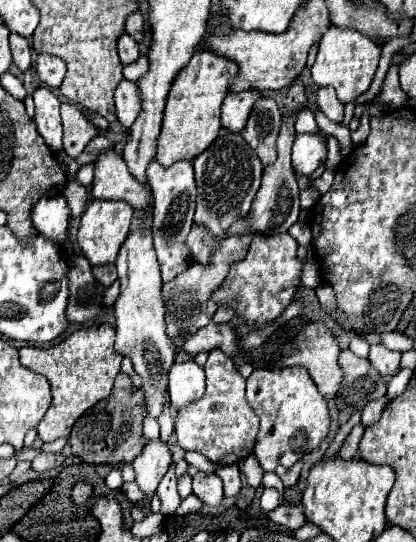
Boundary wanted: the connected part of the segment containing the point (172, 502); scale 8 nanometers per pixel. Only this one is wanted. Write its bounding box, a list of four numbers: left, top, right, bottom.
[157,462,181,515]

